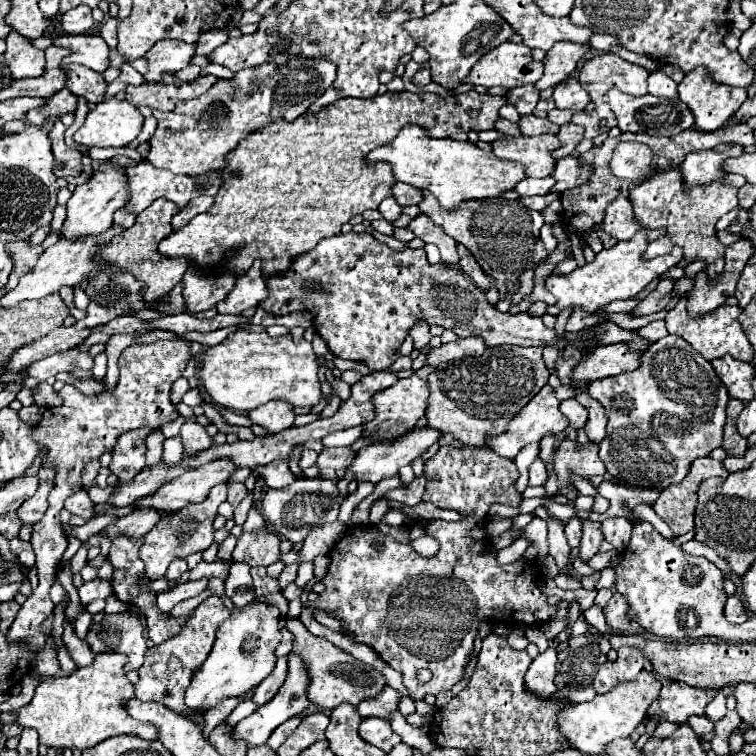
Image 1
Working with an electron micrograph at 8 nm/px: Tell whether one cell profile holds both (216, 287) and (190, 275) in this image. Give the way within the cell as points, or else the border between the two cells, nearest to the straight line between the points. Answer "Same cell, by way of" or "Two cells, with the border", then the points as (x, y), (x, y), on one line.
Same cell, by way of (201, 284)

